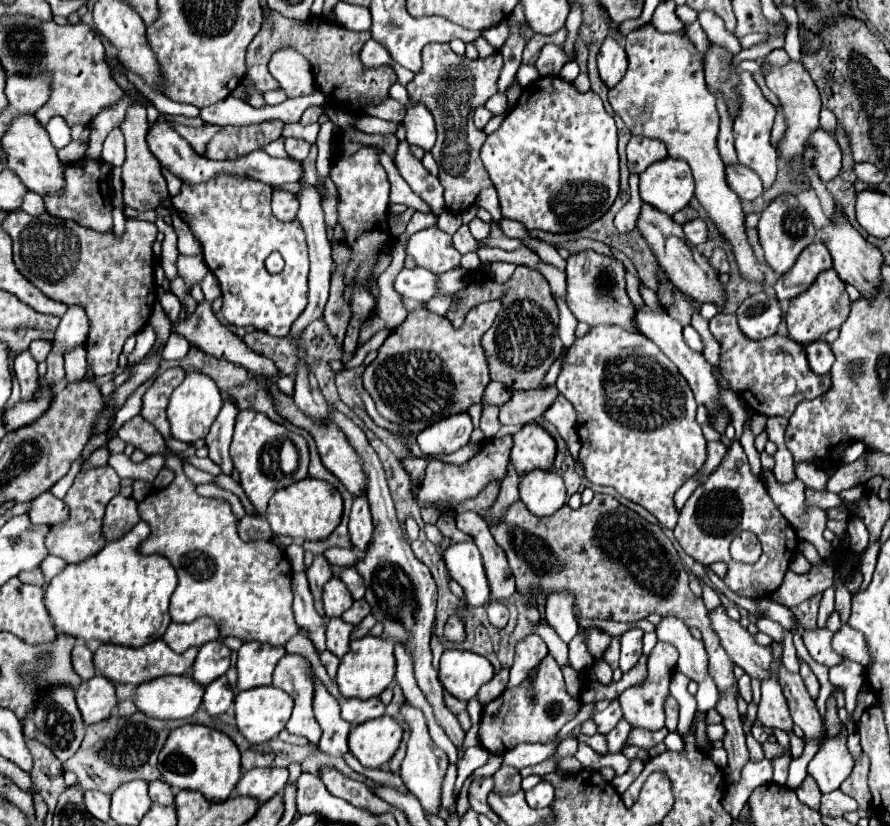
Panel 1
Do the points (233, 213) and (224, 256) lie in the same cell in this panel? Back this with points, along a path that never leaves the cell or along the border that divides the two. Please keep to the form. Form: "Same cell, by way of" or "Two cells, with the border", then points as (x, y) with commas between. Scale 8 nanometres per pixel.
Same cell, by way of (233, 244)

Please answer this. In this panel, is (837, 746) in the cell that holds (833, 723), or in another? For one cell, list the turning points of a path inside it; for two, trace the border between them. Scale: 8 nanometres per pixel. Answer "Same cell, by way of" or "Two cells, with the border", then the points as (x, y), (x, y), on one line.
Two cells, with the border (825, 737), (839, 736), (839, 734), (842, 732), (843, 726)

